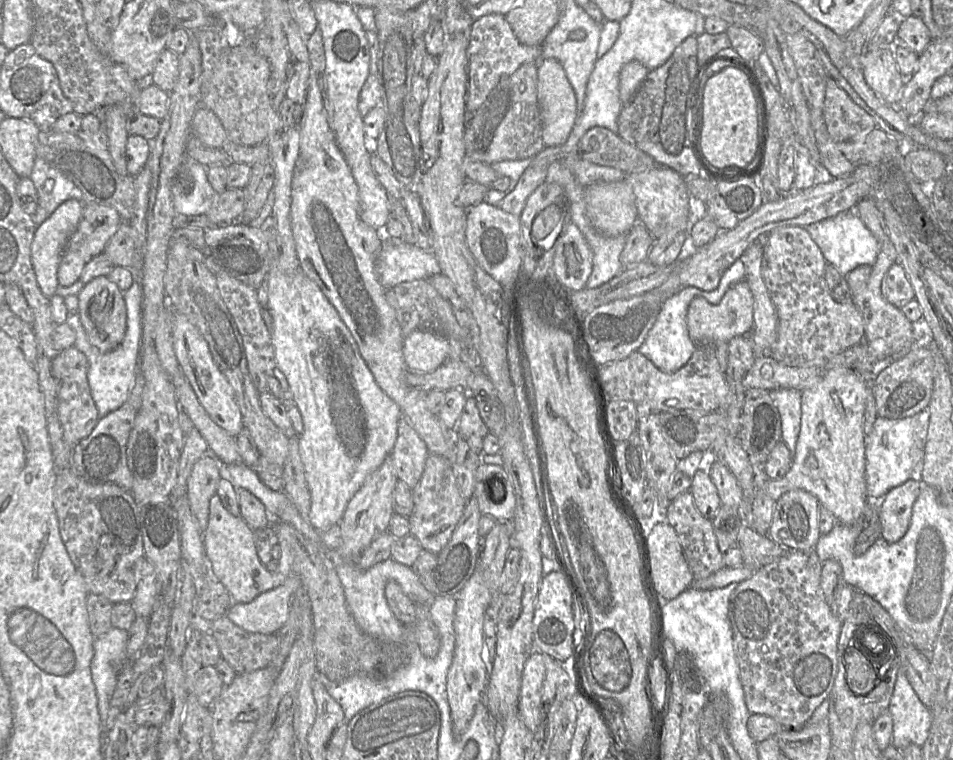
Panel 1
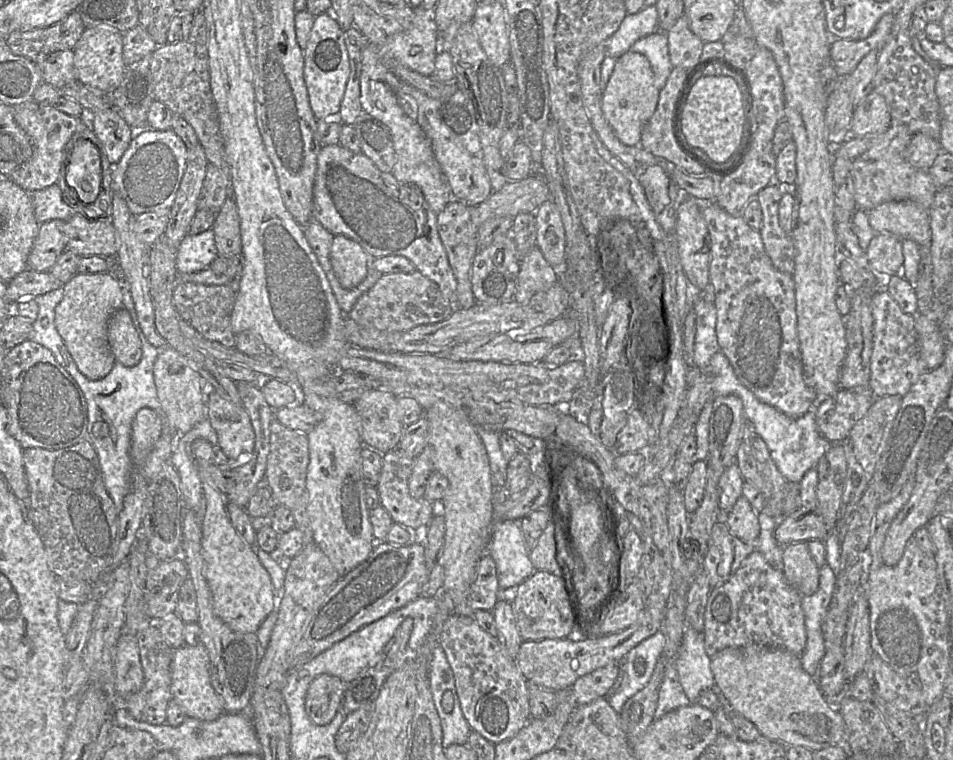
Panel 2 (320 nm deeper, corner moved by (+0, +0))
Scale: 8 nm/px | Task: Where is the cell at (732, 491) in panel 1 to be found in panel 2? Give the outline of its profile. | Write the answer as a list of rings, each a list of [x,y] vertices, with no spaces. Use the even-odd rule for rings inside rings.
[[[743,495],[723,520],[734,536],[747,543],[756,543],[760,534],[759,514]]]

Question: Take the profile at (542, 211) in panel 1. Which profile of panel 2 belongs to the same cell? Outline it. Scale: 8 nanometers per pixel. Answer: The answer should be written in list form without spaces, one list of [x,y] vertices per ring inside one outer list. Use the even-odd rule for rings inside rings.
[[[534,246],[520,263],[514,295],[518,303],[526,303],[539,291],[547,290],[558,281],[558,268],[547,263],[537,246]]]

